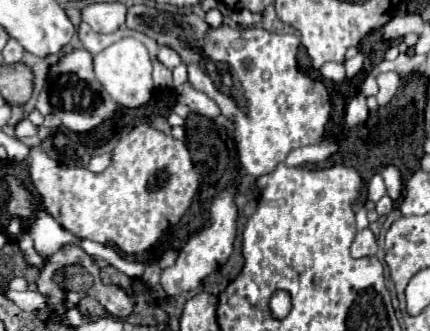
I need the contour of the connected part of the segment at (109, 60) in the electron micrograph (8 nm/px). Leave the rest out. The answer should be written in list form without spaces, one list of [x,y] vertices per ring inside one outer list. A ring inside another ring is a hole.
[[[122,38],[94,56],[94,72],[100,84],[108,90],[108,94],[126,108],[144,106],[152,98],[152,62],[148,50],[142,42],[134,38]]]

